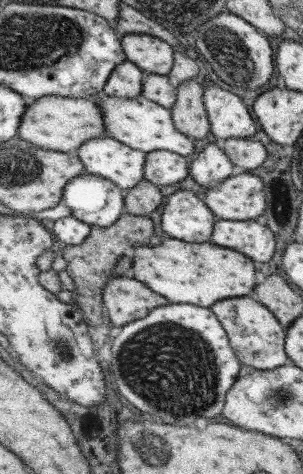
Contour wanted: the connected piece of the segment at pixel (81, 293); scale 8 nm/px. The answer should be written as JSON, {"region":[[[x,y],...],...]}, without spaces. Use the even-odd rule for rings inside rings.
{"region":[[[124,212],[106,228],[95,227],[92,224],[89,228],[89,235],[85,240],[80,244],[65,245],[60,252],[62,258],[66,261],[66,274],[74,282],[73,300],[77,303],[79,310],[82,311],[82,316],[85,318],[95,354],[102,344],[106,344],[106,337],[111,328],[111,322],[102,302],[102,289],[106,283],[106,278],[113,276],[113,268],[117,260],[122,255],[127,254],[132,246],[135,246],[135,244],[149,245],[153,240],[152,221],[150,221],[148,215],[134,216]]]}

